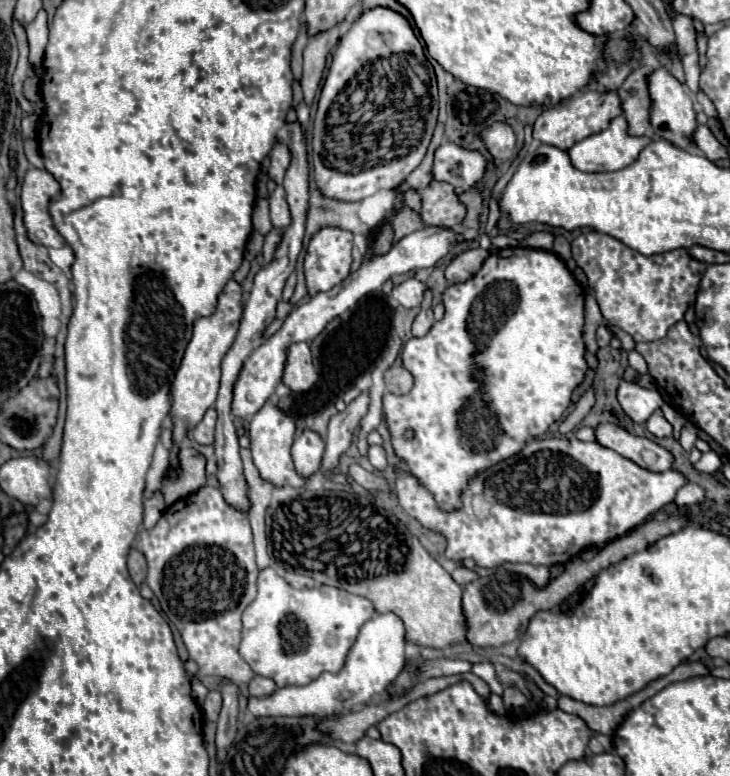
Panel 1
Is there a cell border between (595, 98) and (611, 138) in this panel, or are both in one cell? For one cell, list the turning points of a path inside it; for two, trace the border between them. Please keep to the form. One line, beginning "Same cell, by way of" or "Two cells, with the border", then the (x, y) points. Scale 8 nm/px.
Two cells, with the border (567, 151), (578, 141), (582, 141), (582, 139), (586, 139), (586, 137), (595, 135), (600, 131), (605, 131), (610, 126), (612, 119), (623, 116)

